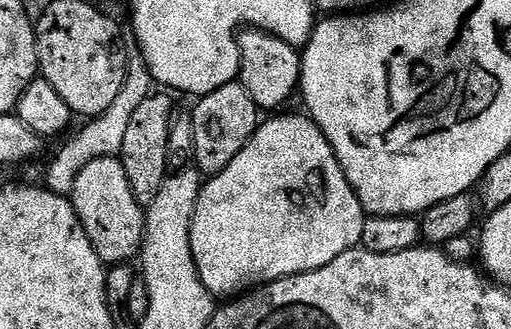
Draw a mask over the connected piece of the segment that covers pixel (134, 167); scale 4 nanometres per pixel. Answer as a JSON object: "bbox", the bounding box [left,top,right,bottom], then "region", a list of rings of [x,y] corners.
{"bbox":[119,94,175,206],"region":[[[169,94],[157,95],[149,95],[140,104],[139,110],[135,110],[135,115],[131,117],[131,123],[127,126],[127,134],[123,138],[123,150],[119,157],[121,165],[127,170],[127,182],[131,182],[131,190],[143,206],[155,202],[155,194],[159,194],[161,183],[165,181],[167,175],[165,167],[171,163],[169,131],[175,119],[172,100],[174,97]]]}

